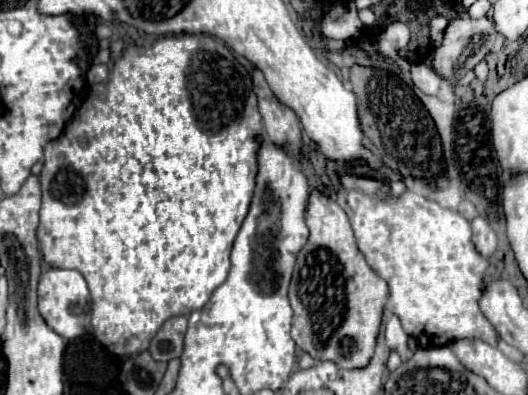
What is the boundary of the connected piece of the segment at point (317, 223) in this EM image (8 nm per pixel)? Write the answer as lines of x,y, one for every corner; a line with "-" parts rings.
313,189
309,197
307,227
311,235
307,245
297,255
297,263
289,287
289,301
295,313
291,337
303,351
307,351
317,361
335,361
343,369
365,367
373,357
373,349
381,325
381,313
389,295
387,283
367,265
363,253
355,243
353,229
345,211
333,199
323,195
319,189

